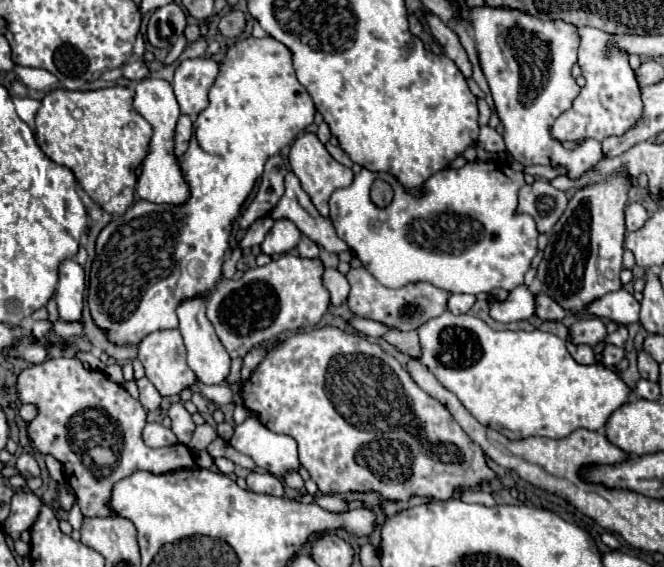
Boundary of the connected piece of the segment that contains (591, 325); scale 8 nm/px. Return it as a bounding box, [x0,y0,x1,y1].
[570,318,608,346]

